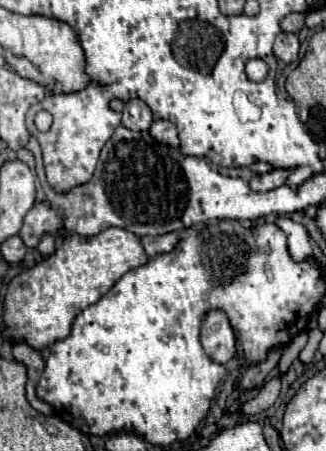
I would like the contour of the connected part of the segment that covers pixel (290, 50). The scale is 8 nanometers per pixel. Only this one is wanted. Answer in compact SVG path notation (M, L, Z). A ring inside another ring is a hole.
M280 32L276 42L274 42L274 56L278 60L284 62L292 62L298 58L298 50L300 50L300 40L298 34L290 34L290 32Z

